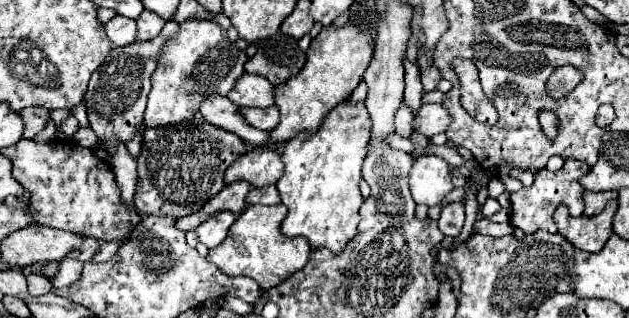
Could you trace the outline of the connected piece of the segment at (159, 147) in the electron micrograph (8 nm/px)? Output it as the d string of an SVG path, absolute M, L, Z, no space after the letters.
M205 119L145 129L141 155L137 157L139 183L133 199L137 211L147 215L173 215L175 219L191 215L225 187L223 175L227 167L247 151L249 147L241 139L205 123Z

